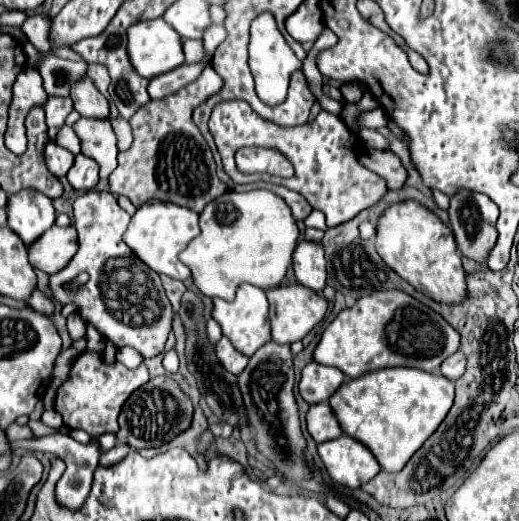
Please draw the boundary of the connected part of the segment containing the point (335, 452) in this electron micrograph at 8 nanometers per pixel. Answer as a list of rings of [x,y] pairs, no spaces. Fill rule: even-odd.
[[[346,434],[318,444],[318,454],[328,470],[330,480],[352,490],[364,486],[382,470],[374,454],[362,442]]]

